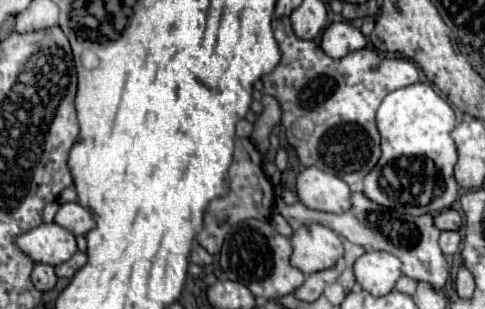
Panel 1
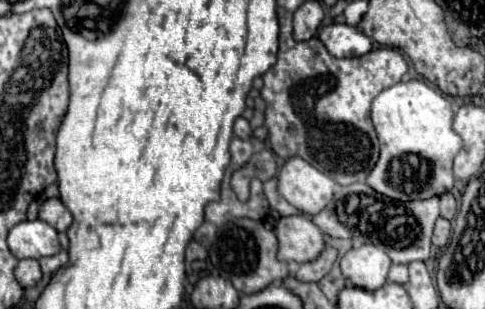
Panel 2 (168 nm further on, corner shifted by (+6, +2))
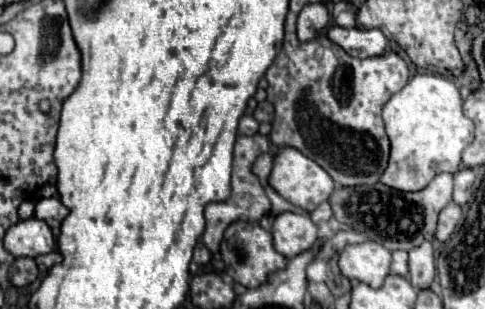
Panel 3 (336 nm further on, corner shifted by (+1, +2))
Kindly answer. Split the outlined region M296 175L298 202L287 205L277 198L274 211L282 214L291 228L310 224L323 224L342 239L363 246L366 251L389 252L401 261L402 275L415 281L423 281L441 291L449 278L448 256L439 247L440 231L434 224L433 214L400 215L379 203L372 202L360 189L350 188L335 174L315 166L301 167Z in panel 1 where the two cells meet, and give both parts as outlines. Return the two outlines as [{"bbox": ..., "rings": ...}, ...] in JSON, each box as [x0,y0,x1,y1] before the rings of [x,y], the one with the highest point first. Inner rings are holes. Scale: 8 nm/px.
[{"bbox":[296,166,353,214],"rings":[[[315,166],[301,167],[296,175],[296,195],[306,208],[343,214],[351,206],[353,188],[335,174]]]},{"bbox":[274,189,449,291],"rings":[[[353,189],[350,201],[351,206],[343,214],[333,214],[306,208],[299,201],[287,205],[277,198],[274,211],[282,214],[291,228],[297,229],[314,223],[323,224],[342,239],[363,246],[366,251],[389,252],[401,261],[402,275],[415,281],[427,282],[437,291],[447,288],[445,282],[449,278],[449,266],[447,266],[449,258],[439,247],[440,231],[435,227],[433,214],[400,215],[393,209],[372,202],[360,189]]]}]

